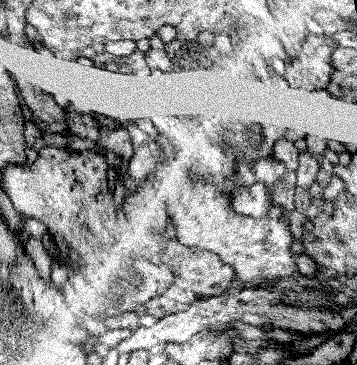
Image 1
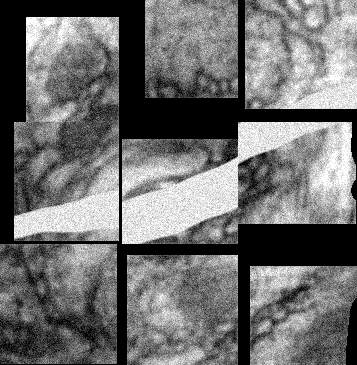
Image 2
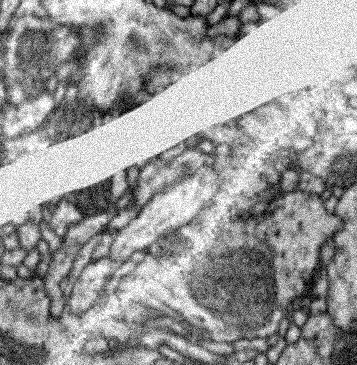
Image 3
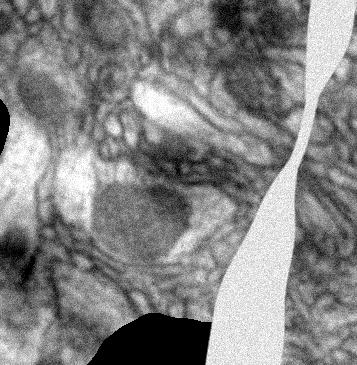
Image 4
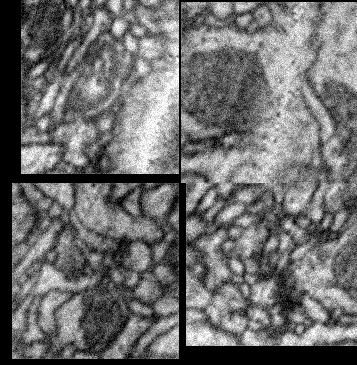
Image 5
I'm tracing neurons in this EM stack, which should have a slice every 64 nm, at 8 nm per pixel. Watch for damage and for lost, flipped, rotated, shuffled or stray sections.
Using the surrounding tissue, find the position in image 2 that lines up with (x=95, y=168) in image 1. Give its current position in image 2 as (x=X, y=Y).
(x=253, y=206)

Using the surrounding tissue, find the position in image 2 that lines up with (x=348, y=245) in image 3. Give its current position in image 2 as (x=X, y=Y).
(x=328, y=277)

